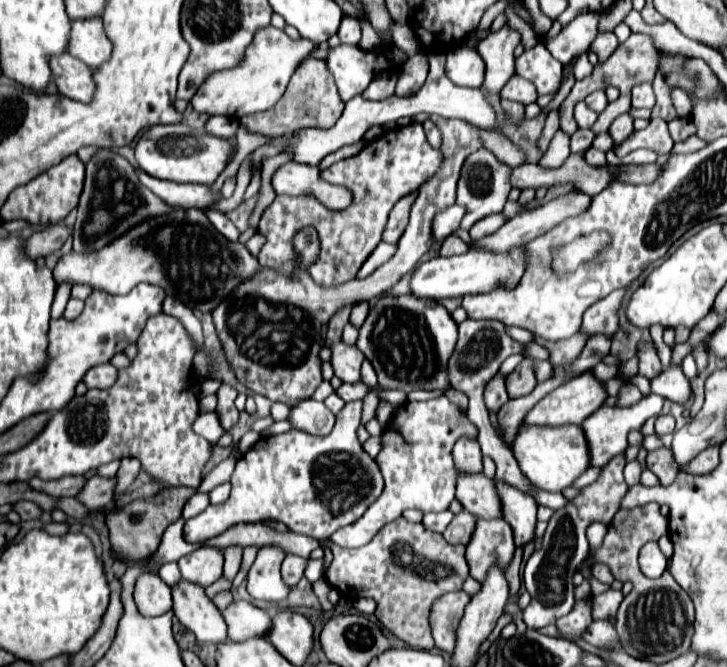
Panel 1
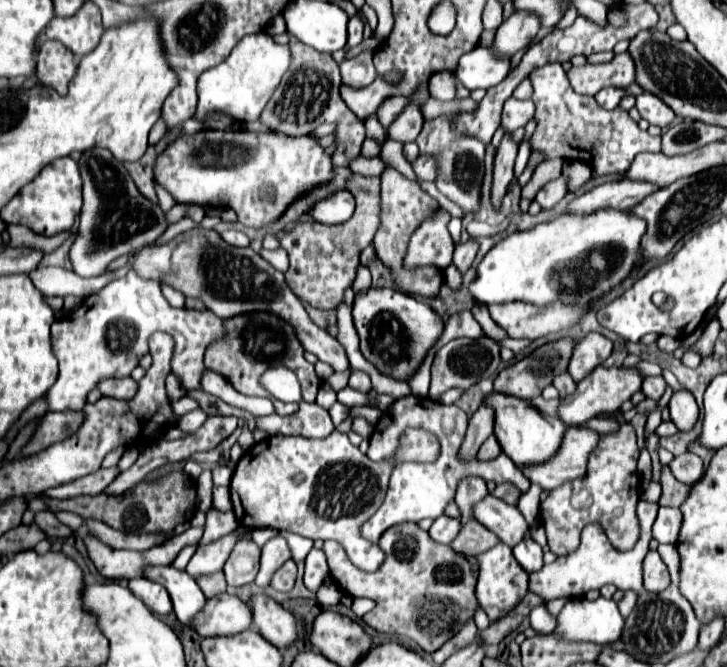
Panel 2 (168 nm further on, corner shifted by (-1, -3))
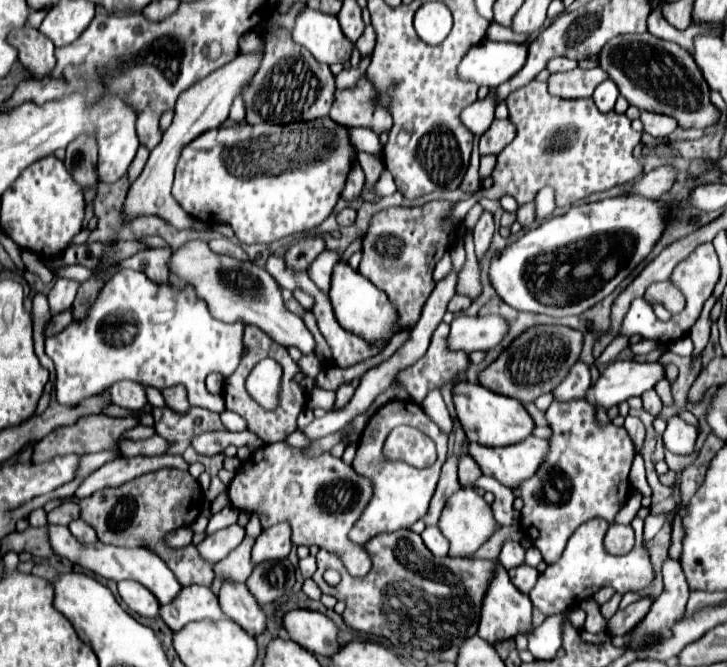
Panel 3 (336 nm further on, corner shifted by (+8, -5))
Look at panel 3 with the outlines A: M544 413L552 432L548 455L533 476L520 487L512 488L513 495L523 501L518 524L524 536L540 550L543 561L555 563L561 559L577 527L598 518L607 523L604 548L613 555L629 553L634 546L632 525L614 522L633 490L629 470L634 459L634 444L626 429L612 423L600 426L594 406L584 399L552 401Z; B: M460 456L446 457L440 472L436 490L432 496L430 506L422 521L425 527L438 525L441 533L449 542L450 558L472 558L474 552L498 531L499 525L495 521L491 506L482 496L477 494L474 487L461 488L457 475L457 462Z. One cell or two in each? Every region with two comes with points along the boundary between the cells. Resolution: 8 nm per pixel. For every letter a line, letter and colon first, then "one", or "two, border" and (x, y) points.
A: one
B: two, border (461, 488), (455, 491), (444, 503), (437, 520), (438, 524)

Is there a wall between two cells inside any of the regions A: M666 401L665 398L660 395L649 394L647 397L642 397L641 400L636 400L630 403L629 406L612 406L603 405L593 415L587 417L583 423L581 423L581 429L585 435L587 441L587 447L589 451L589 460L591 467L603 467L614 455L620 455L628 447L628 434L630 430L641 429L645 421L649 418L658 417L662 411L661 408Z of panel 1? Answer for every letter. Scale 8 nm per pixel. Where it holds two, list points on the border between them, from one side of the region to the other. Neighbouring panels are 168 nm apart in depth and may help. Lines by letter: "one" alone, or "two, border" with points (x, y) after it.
A: one

